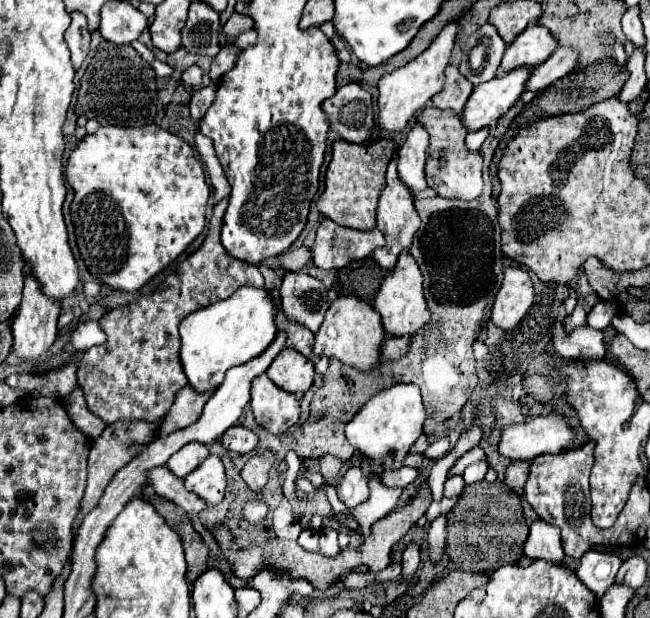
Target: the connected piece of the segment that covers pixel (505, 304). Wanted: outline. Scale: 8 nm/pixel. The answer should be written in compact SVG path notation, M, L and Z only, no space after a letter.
M519 266L505 268L505 278L495 294L491 308L491 322L503 330L515 328L533 304L533 282Z

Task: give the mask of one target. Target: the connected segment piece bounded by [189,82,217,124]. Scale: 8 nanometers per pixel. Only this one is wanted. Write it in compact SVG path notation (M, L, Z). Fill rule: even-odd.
M211 82L209 86L199 88L199 90L191 96L189 110L191 110L191 118L193 118L197 124L203 120L203 116L207 114L207 110L211 108L211 104L215 102L215 90L217 90L217 84Z

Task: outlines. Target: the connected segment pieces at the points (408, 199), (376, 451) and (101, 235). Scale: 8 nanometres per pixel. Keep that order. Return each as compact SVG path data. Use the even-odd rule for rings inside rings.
M397 154L393 156L393 160L389 162L389 170L387 170L387 178L385 178L385 188L381 190L381 196L379 196L379 206L377 206L377 228L385 234L385 246L377 248L375 250L375 260L377 264L381 264L381 268L385 270L391 270L397 262L397 256L407 250L411 246L411 240L415 236L415 232L419 230L421 226L421 220L419 220L419 214L417 210L413 208L413 194L409 192L409 188L401 182L399 174L397 174Z
M395 384L371 396L353 420L345 426L347 440L365 456L381 464L381 472L399 470L409 446L423 434L425 408L421 404L421 392L413 384Z
M155 124L141 128L99 126L95 134L87 134L75 146L67 160L65 176L75 192L71 220L81 258L87 270L113 290L139 292L149 280L175 262L205 228L205 210L211 192L203 162L187 142Z

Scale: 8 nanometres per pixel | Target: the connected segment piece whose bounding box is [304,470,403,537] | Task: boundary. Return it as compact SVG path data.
M306 471L304 477L314 483L315 486L325 486L327 494L329 494L329 502L333 506L335 514L345 514L349 518L353 518L359 524L359 530L364 537L371 533L371 524L377 522L379 518L387 516L391 508L395 508L399 504L399 500L403 498L402 488L389 488L381 482L381 478L375 474L371 474L371 482L369 482L369 490L371 496L369 500L365 500L363 504L355 506L355 508L347 508L335 494L335 490L329 490L329 484L323 482L323 477L320 473Z

